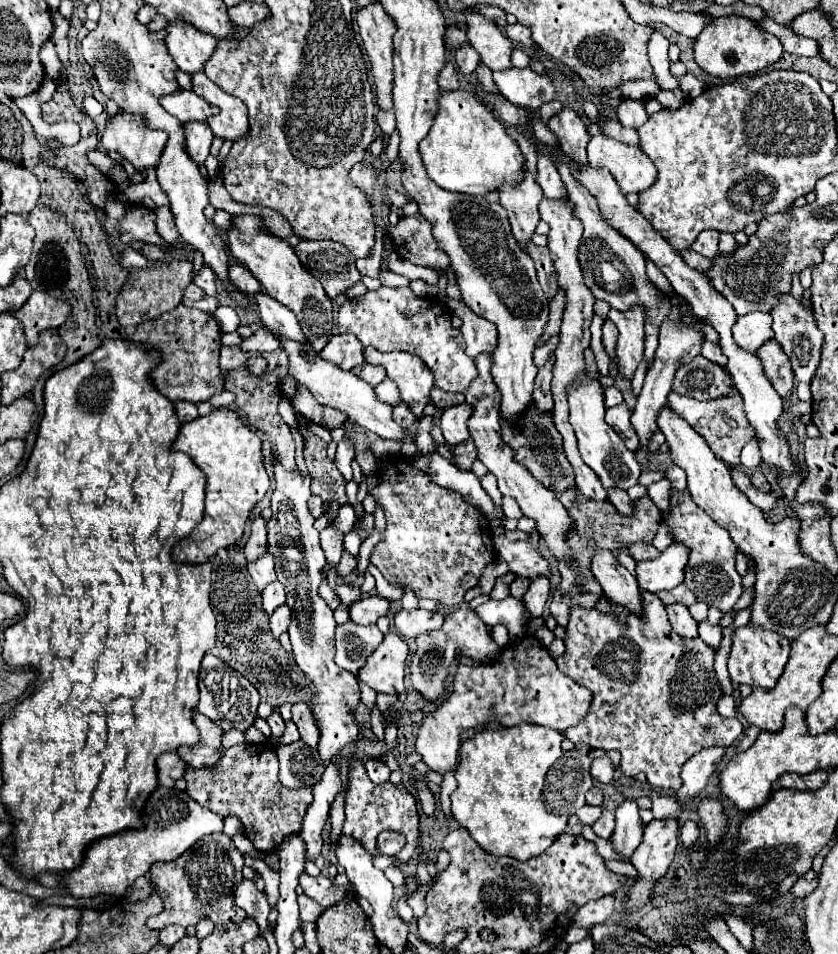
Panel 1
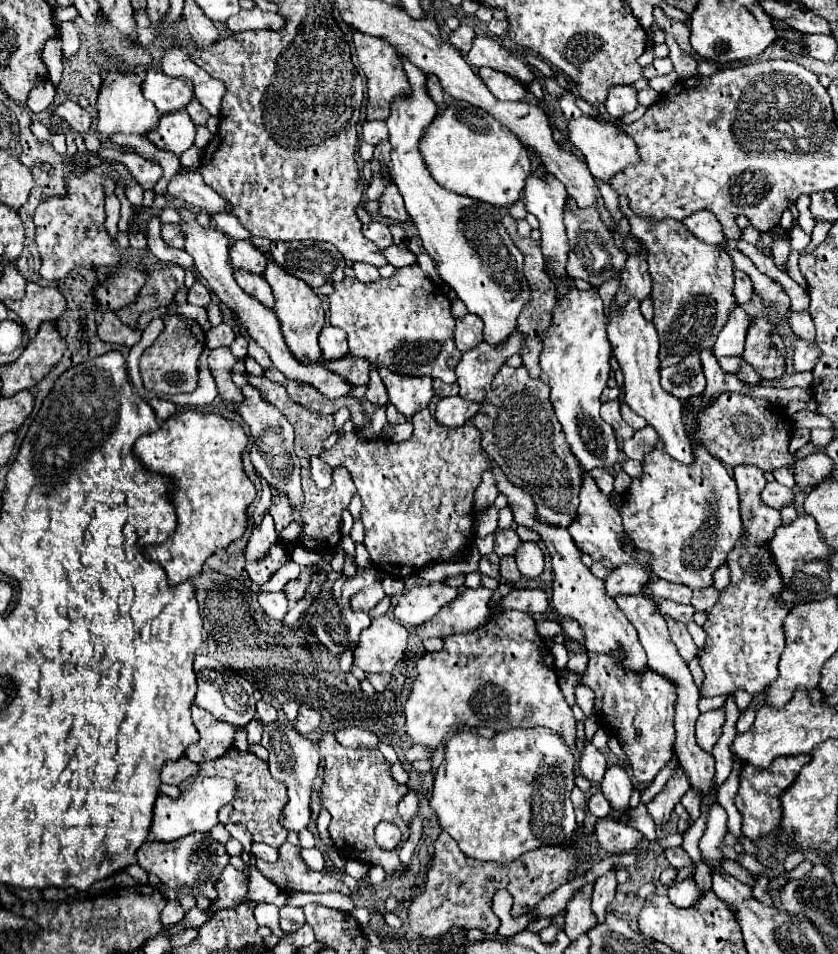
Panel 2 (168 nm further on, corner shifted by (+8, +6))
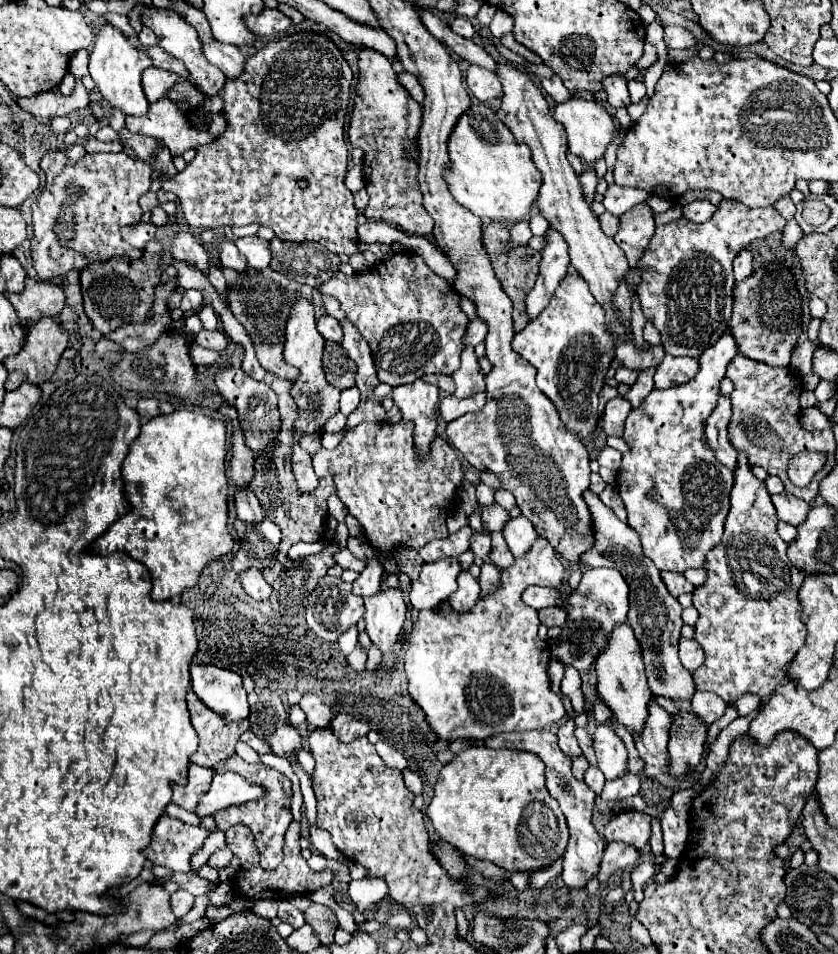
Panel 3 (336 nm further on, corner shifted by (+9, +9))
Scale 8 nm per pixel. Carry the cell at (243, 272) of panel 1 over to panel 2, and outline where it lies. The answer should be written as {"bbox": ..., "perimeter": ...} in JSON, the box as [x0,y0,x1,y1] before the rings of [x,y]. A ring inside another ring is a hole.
{"bbox":[228,241,266,275],"perimeter":[[[236,241],[228,249],[228,255],[232,269],[246,269],[248,273],[262,275],[266,267],[266,257],[262,257],[260,249],[256,249],[250,241]]]}

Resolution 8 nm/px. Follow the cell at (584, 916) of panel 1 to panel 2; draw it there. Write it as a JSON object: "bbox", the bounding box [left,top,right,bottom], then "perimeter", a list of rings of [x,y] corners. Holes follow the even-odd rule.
{"bbox":[592,871,616,923],"perimeter":[[[610,871],[602,877],[596,879],[594,883],[594,893],[592,893],[592,911],[594,915],[598,917],[598,923],[604,921],[604,915],[606,915],[606,907],[614,901],[614,895],[616,895],[616,873]]]}

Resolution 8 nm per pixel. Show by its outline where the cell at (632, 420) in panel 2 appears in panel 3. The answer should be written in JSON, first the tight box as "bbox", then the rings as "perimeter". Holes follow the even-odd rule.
{"bbox":[625,368,655,408],"perimeter":[[[655,368],[641,370],[637,382],[635,382],[635,384],[629,388],[629,392],[625,394],[625,398],[631,402],[633,408],[637,408],[637,406],[641,404],[641,400],[645,400],[645,396],[653,390],[653,374],[655,374]]]}

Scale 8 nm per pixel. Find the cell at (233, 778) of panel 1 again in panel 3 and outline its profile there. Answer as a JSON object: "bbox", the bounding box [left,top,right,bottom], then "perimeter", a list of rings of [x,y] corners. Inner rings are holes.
{"bbox":[215,754,293,870],"perimeter":[[[237,754],[229,760],[225,760],[223,764],[219,764],[215,768],[215,772],[237,772],[245,778],[249,778],[249,782],[253,784],[259,784],[265,788],[265,794],[259,798],[259,800],[253,800],[253,802],[247,802],[247,804],[241,804],[241,806],[233,806],[233,808],[227,808],[227,810],[221,810],[215,814],[215,822],[221,830],[227,830],[229,826],[233,824],[245,824],[251,834],[253,834],[253,842],[255,842],[255,848],[259,852],[259,864],[263,870],[275,870],[281,862],[281,848],[283,848],[283,836],[285,836],[285,830],[289,828],[293,816],[291,816],[291,810],[289,810],[289,800],[293,796],[293,790],[291,790],[291,780],[265,766],[265,764],[247,764],[243,762]]]}

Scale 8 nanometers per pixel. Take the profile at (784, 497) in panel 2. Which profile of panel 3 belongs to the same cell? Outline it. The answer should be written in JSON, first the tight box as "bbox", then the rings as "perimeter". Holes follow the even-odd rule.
{"bbox":[773,494,811,526],"perimeter":[[[777,494],[773,496],[773,504],[777,508],[777,514],[779,514],[779,520],[787,522],[787,524],[793,524],[793,526],[799,526],[801,522],[805,522],[811,506],[807,502],[801,502],[799,498],[791,496],[791,494]]]}

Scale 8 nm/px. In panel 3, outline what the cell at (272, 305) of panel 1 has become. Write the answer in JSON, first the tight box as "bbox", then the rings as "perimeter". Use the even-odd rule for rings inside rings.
{"bbox":[219,240,247,270],"perimeter":[[[225,240],[219,248],[219,260],[223,266],[227,268],[233,268],[233,270],[245,270],[247,268],[247,262],[245,262],[245,256],[237,250],[237,246],[231,242],[231,240]]]}

